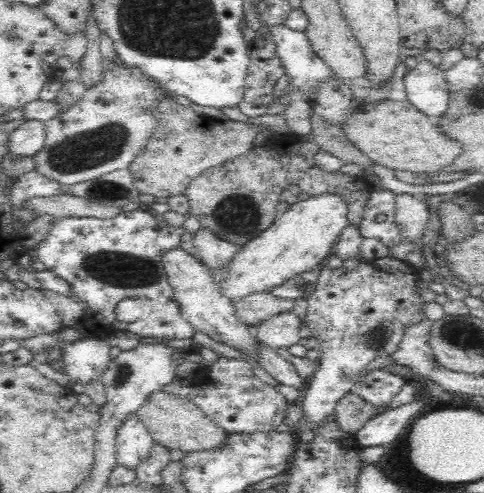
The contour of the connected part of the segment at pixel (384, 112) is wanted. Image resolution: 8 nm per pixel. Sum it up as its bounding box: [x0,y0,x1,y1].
[338,98,459,173]

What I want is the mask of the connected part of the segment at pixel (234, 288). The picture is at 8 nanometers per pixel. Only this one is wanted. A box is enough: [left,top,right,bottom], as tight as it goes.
[208,197,349,302]

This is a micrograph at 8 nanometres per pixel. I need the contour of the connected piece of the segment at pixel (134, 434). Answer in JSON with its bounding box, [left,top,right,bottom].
[116,414,155,471]

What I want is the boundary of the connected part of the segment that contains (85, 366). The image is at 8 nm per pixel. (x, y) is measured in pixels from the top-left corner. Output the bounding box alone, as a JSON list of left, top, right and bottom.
[62,338,110,384]

